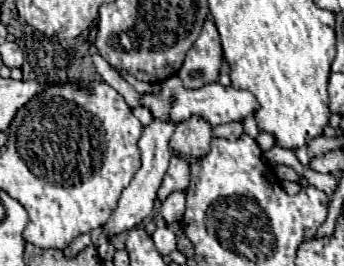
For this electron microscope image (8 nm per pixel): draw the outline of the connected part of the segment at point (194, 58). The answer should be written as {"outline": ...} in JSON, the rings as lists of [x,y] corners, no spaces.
{"outline":[[[208,17],[200,37],[188,51],[184,65],[178,71],[182,85],[186,89],[200,89],[204,85],[216,83],[222,67],[222,47],[214,21]]]}

